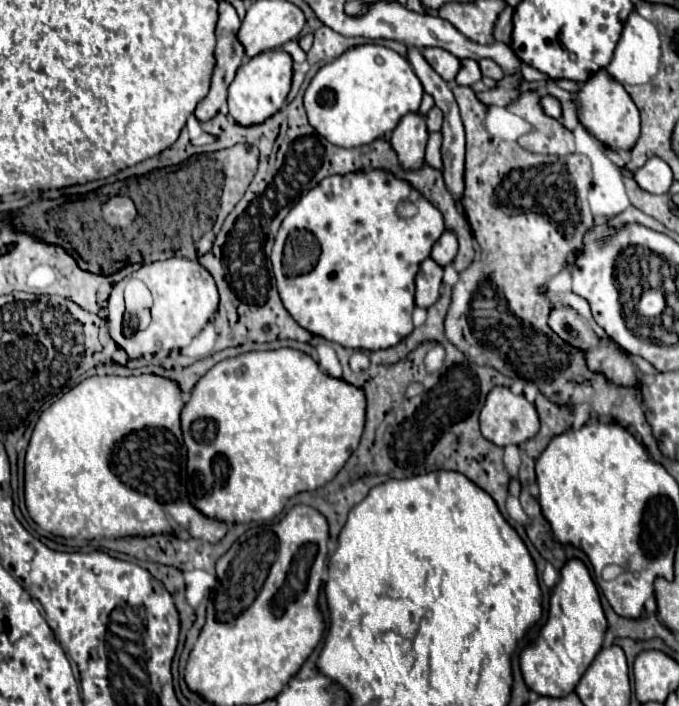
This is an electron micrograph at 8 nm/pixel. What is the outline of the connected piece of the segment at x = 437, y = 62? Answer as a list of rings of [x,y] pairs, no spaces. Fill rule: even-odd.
[[[424,48],[422,50],[426,62],[440,74],[440,78],[444,78],[446,82],[452,82],[460,70],[460,60],[452,54],[448,54],[446,50],[440,48]]]

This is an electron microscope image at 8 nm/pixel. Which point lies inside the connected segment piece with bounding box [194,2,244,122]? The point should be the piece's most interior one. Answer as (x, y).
(229, 53)

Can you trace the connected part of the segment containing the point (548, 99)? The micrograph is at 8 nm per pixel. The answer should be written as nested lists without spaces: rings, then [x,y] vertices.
[[[546,94],[546,96],[540,98],[540,106],[542,106],[542,110],[544,110],[546,116],[550,116],[554,120],[560,120],[562,118],[562,104],[560,104],[558,98]]]

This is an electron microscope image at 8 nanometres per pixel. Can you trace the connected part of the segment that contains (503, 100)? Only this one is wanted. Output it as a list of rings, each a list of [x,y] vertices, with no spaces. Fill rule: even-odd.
[[[504,76],[504,80],[498,82],[498,88],[494,90],[488,90],[488,92],[480,92],[478,96],[482,98],[482,102],[486,106],[506,106],[508,102],[512,102],[514,98],[518,98],[520,90],[518,90],[518,84],[520,84],[520,76]]]

